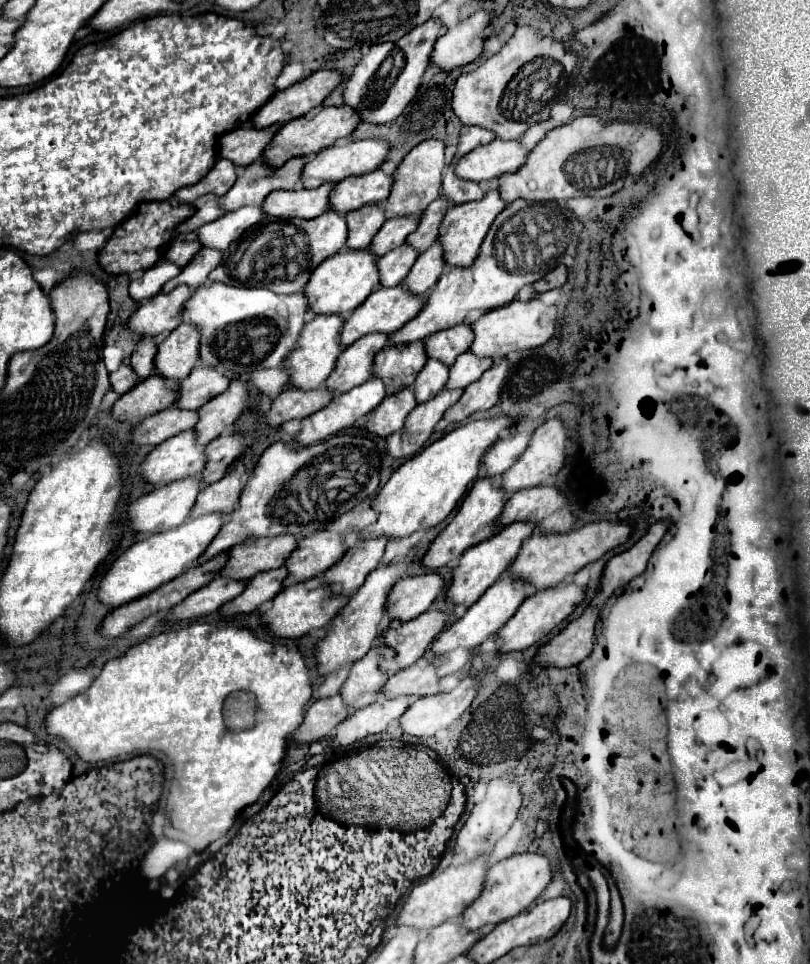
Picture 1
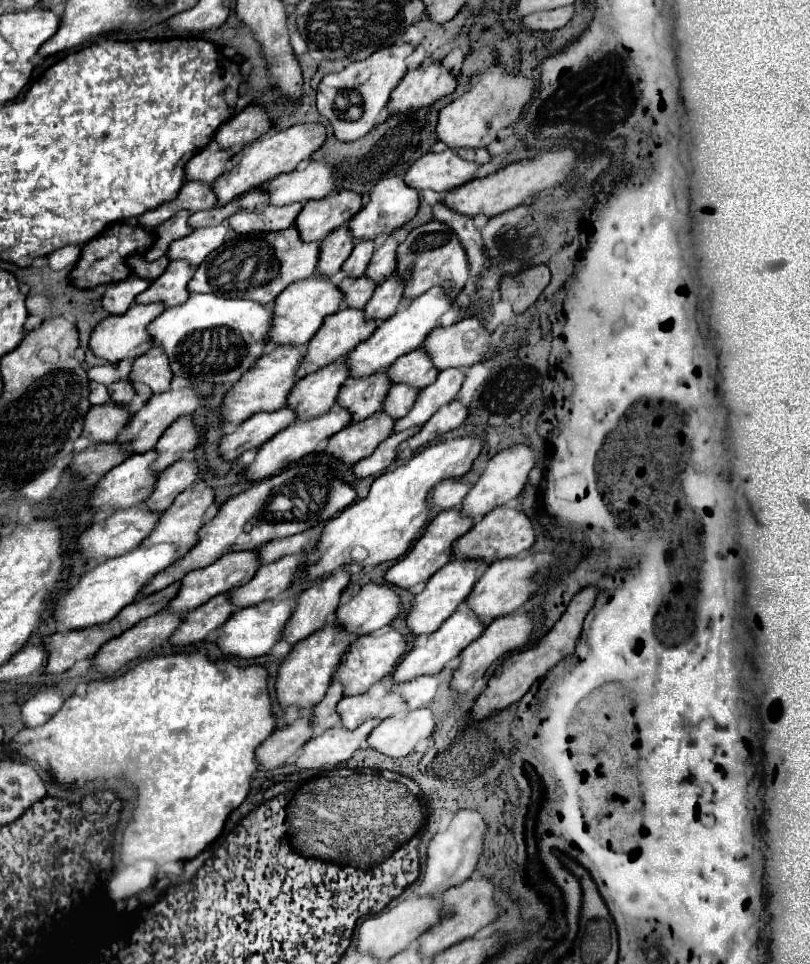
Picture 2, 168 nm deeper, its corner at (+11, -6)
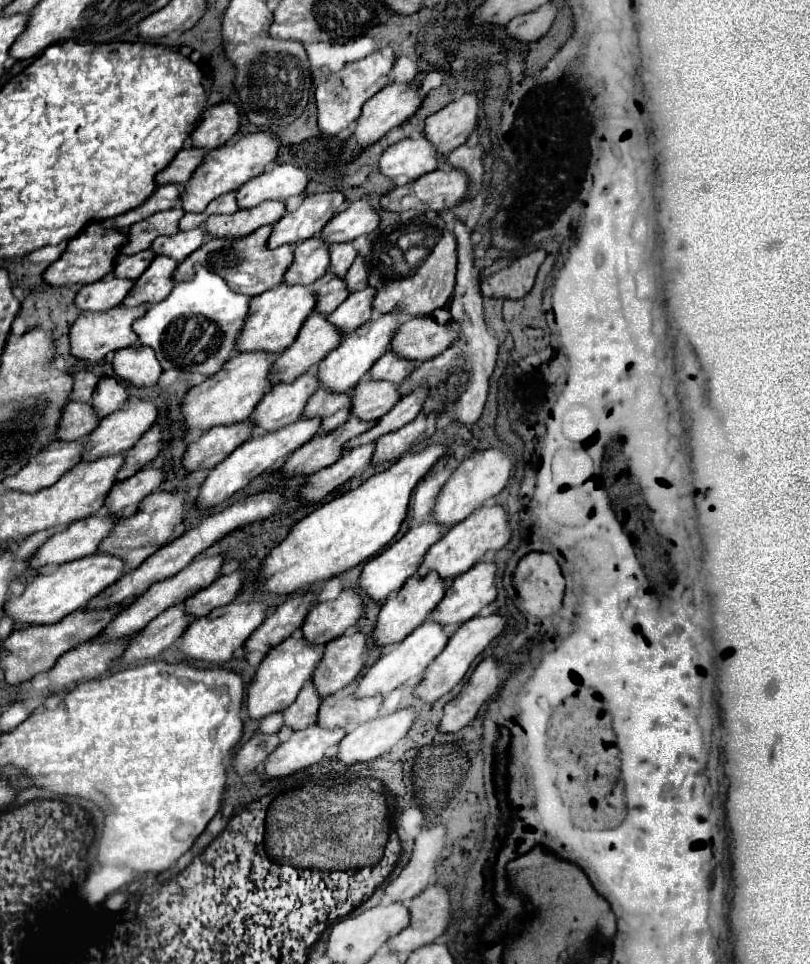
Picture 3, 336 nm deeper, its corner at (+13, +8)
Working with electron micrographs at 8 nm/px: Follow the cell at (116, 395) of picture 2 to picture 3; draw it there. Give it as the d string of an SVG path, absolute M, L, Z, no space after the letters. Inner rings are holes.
M100 379L92 395L92 405L94 409L98 409L98 417L108 417L110 413L116 413L126 405L126 401L128 393L116 379Z

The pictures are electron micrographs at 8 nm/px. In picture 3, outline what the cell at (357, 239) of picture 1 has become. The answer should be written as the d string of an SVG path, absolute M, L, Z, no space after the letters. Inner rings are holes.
M312 237L294 247L294 261L286 269L284 281L288 285L312 285L322 273L328 271L330 255L328 245L322 239Z

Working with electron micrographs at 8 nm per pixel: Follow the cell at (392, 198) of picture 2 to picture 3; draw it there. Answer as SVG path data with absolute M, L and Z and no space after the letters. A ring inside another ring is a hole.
M364 197L358 203L350 203L344 211L334 215L332 221L326 223L326 227L320 231L320 237L328 245L348 243L360 235L372 233L378 227L378 223L380 223L378 213L372 211L368 197Z

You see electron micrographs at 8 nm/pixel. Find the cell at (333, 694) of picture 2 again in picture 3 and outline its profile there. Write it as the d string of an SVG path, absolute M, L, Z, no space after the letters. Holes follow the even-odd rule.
M306 683L302 687L302 691L298 693L296 701L280 715L284 717L284 725L288 725L292 731L298 731L298 729L306 729L316 723L318 707L320 707L320 697L318 697L314 685Z

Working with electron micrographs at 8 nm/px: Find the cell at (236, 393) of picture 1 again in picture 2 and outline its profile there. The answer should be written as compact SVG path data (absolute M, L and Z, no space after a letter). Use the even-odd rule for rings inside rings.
M182 415L164 431L158 445L154 447L160 457L152 467L156 471L164 471L172 463L176 463L186 451L192 451L200 443L200 437L202 429L194 423L192 415Z

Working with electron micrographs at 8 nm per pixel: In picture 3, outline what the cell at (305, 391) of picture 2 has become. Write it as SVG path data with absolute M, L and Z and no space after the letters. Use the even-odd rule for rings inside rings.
M316 369L300 375L290 385L274 385L270 393L258 403L258 409L250 415L248 421L254 421L254 435L270 433L272 429L280 429L282 425L290 425L290 421L298 421L304 405L318 389Z

